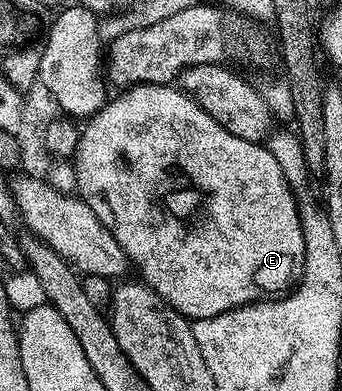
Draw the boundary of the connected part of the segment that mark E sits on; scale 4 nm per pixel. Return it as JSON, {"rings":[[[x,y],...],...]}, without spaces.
{"rings":[[[175,84],[133,85],[121,93],[124,94],[113,101],[111,98],[87,120],[85,125],[88,126],[80,129],[80,142],[74,158],[78,175],[76,193],[86,203],[86,207],[98,215],[101,223],[110,226],[129,262],[140,272],[139,280],[152,289],[169,308],[192,321],[210,319],[214,315],[237,309],[240,305],[265,300],[266,295],[280,295],[291,290],[304,275],[304,228],[300,222],[298,198],[288,186],[286,175],[282,175],[282,167],[278,167],[278,159],[274,159],[267,144],[230,135],[226,127],[206,115],[201,105],[185,95]]]}

